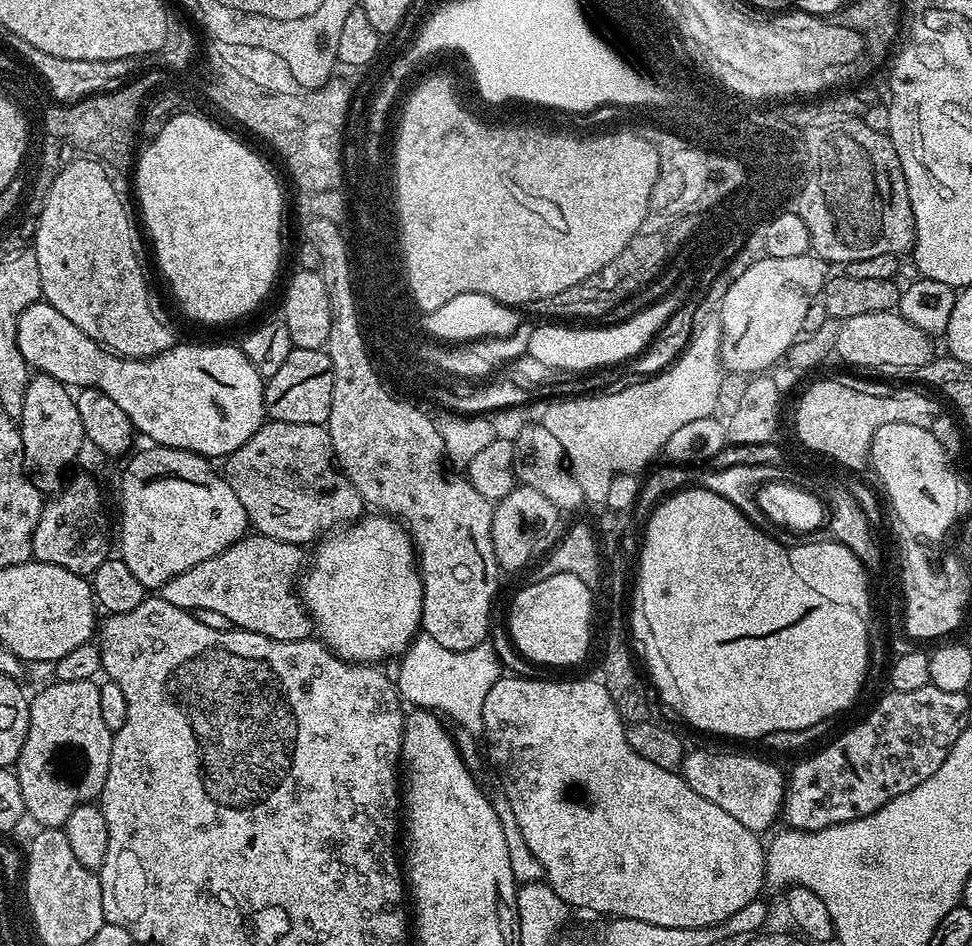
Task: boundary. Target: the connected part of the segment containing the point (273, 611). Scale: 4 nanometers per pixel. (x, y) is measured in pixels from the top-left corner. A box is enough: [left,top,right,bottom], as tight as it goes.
[158,534,314,642]

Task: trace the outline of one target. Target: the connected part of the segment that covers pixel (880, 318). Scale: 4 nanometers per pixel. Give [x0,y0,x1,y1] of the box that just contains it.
[835,311,934,370]

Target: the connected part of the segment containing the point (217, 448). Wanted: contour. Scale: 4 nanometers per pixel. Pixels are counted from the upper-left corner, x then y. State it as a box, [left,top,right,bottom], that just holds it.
[17,302,266,458]

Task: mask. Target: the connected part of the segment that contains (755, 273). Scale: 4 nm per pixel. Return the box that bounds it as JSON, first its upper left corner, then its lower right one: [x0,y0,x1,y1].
[718,254,830,374]

